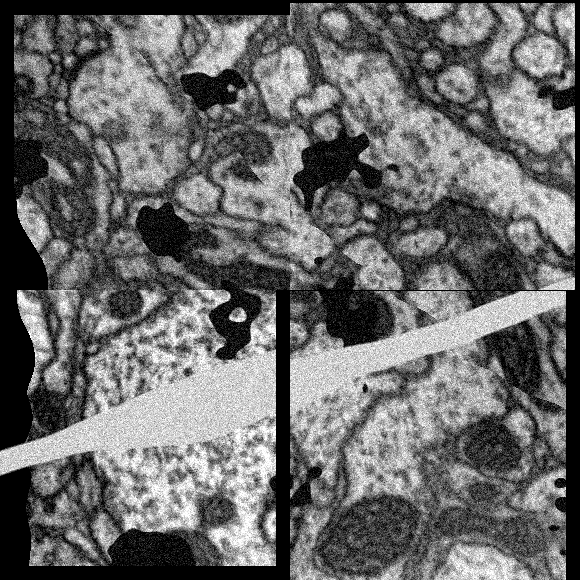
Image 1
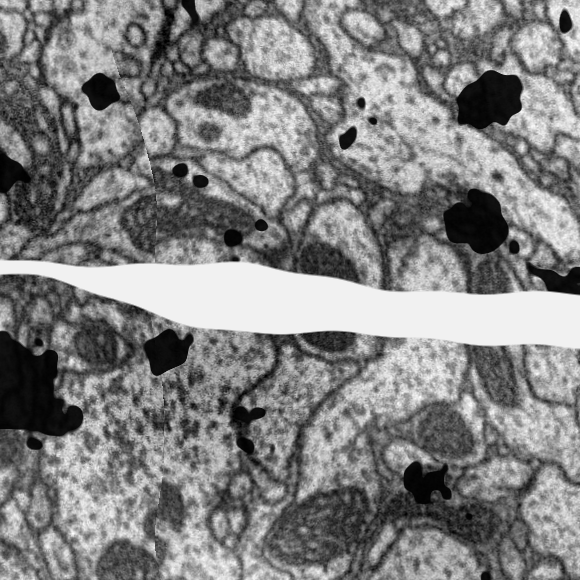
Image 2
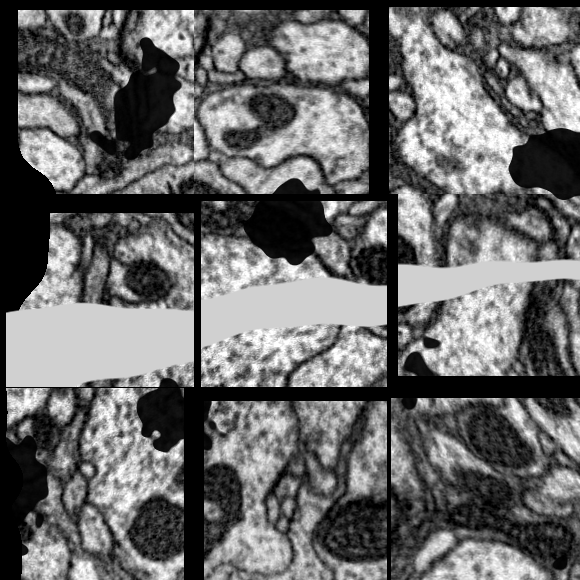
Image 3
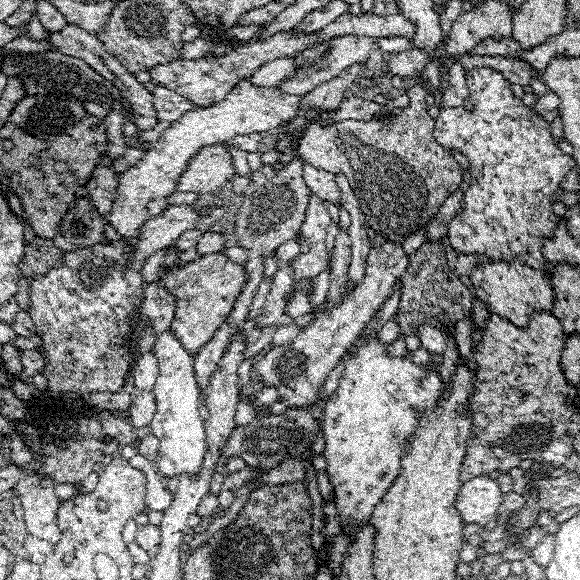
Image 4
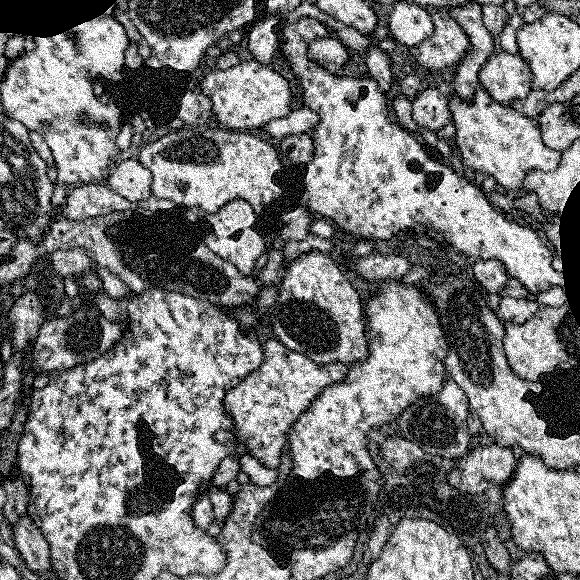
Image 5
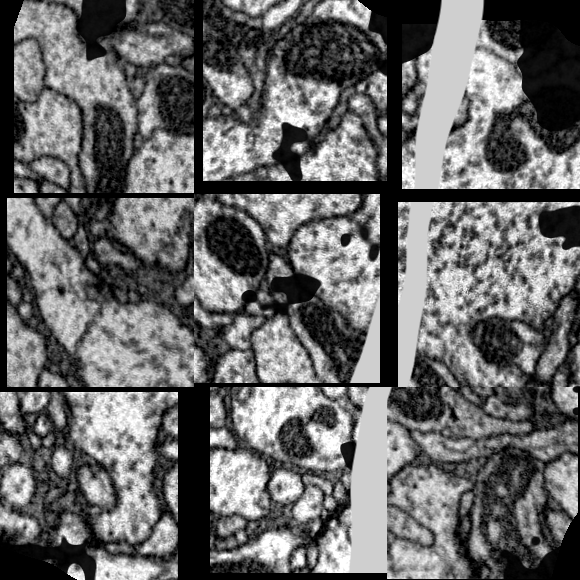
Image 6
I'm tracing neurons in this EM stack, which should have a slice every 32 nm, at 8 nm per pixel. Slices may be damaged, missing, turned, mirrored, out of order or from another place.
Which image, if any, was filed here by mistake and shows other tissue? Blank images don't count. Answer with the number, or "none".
4

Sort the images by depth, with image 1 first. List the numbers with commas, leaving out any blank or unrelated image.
1, 5, 2, 6, 3

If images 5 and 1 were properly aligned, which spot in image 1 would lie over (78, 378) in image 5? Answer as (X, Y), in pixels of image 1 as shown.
(125, 341)

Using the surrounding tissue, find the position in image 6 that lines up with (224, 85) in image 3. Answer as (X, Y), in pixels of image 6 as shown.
(321, 474)

